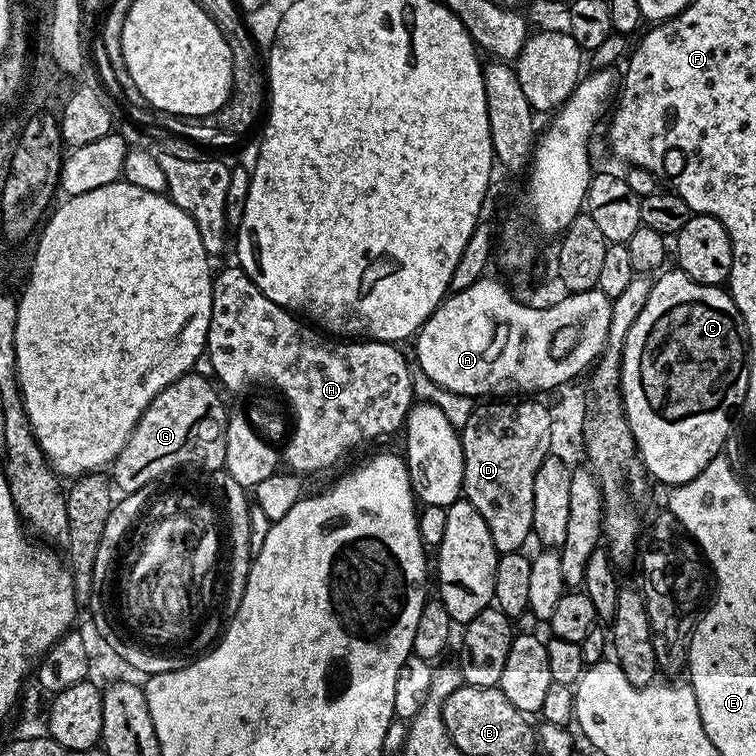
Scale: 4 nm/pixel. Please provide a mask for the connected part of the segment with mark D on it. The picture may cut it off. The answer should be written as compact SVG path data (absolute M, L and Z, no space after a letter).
M520 398L515 402L480 402L472 408L464 428L459 429L464 455L463 495L472 503L474 510L486 518L490 526L490 538L494 538L497 553L515 552L523 549L532 536L534 518L534 474L538 466L550 455L549 405L539 404L536 398Z

